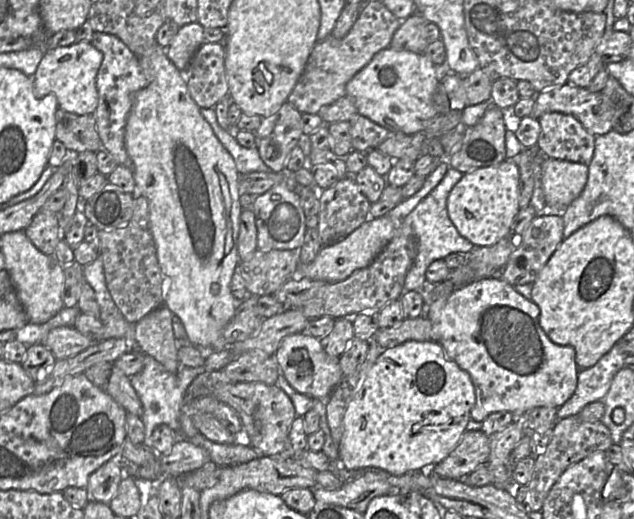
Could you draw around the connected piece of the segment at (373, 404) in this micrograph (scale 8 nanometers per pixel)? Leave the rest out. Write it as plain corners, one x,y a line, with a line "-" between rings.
407,341
386,348
368,371
361,386
347,406
343,418
343,435
338,445
339,461
348,470
377,468
396,476
412,471
431,469
431,467
434,467
436,464
443,461
458,445
463,434
467,431
467,424
471,419
471,410
475,403
476,394
471,377
446,355
443,347
438,342

